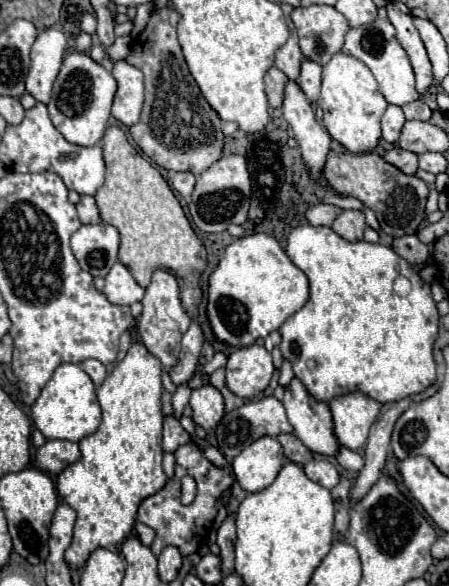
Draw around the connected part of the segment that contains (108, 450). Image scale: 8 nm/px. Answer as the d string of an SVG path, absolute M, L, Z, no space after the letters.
M133 341L125 359L115 365L97 389L103 421L93 435L79 441L81 459L65 467L57 477L59 495L77 513L73 541L65 551L69 567L83 567L87 557L99 547L119 545L133 529L139 503L167 483L161 465L161 429L165 419L161 411L161 373L159 359L141 341Z

